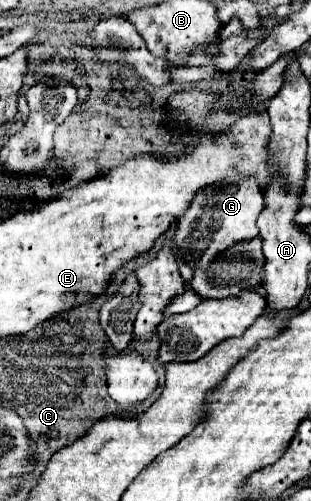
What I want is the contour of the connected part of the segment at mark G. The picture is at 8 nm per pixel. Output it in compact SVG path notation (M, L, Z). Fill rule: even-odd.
M243 176L233 186L207 186L201 188L185 216L177 224L173 236L173 250L179 250L183 260L195 268L207 268L207 264L225 248L235 242L251 240L259 234L257 216L263 210L263 190L253 176Z

